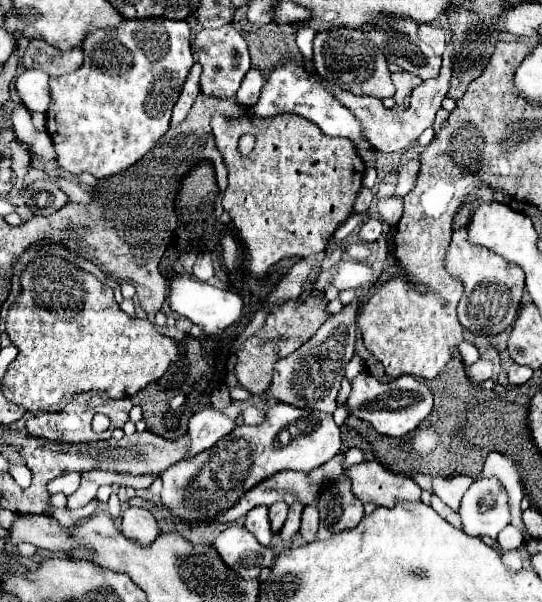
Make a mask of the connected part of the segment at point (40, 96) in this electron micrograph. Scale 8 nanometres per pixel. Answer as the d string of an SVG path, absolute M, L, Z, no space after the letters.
M26 69L16 79L16 95L24 107L30 111L46 113L50 105L50 89L48 89L48 75L38 69Z

